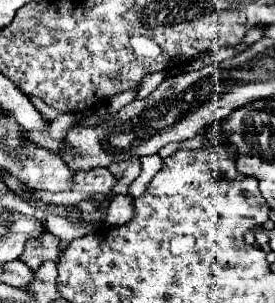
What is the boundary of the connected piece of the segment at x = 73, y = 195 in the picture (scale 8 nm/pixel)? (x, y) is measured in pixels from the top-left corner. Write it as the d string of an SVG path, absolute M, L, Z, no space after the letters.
M97 167L89 171L75 173L75 187L65 193L49 193L49 191L33 191L33 195L45 203L55 205L77 205L83 199L91 199L93 195L111 195L117 185L117 177L107 167Z

